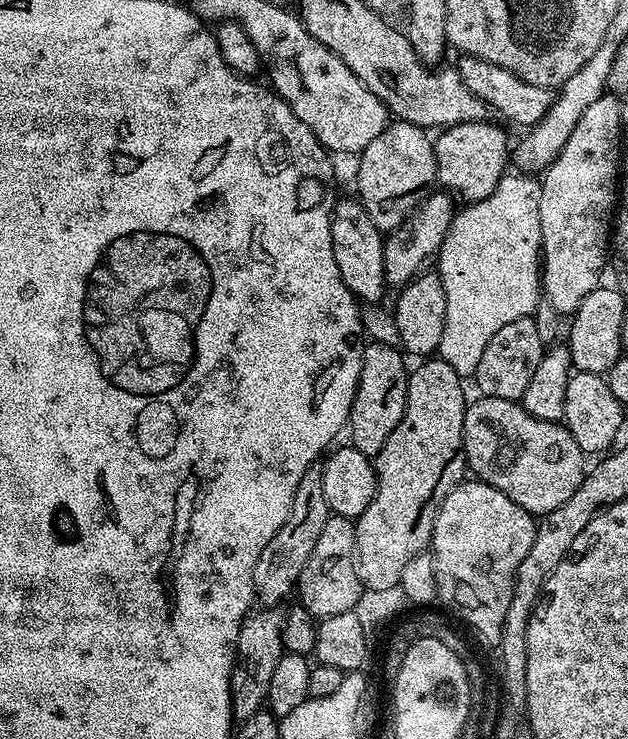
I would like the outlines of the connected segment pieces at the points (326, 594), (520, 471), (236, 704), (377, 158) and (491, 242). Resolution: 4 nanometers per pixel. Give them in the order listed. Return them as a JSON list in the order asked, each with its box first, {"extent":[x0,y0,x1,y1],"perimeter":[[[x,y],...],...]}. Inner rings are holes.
[{"extent":[298,515,362,618],"perimeter":[[[329,515],[318,542],[314,542],[314,554],[310,554],[310,562],[306,562],[300,575],[298,596],[299,592],[299,607],[317,618],[346,614],[357,607],[362,585],[356,569],[356,526],[349,517]]]},{"extent":[464,396,586,518],"perimeter":[[[480,396],[465,407],[464,458],[469,471],[539,518],[562,506],[586,475],[585,453],[563,423],[534,418],[519,401]]]},{"extent":[230,606,285,722],"perimeter":[[[268,606],[260,611],[264,612],[253,611],[245,616],[236,643],[236,662],[232,666],[230,678],[230,702],[232,715],[240,722],[251,719],[256,712],[265,707],[270,690],[270,678],[285,653],[282,642],[284,612],[276,606]]]},{"extent":[358,119,437,234],"perimeter":[[[393,119],[382,134],[359,153],[358,160],[358,199],[381,234],[393,232],[429,196],[430,189],[437,183],[433,137],[405,120]]]},{"extent":[438,174,542,378],"perimeter":[[[505,174],[501,176],[498,186],[494,186],[494,190],[486,199],[479,200],[477,204],[461,207],[461,212],[459,209],[453,215],[452,225],[448,228],[446,238],[440,247],[438,271],[440,273],[440,281],[442,282],[442,290],[446,290],[446,326],[442,330],[442,342],[438,349],[438,356],[439,359],[445,360],[450,366],[454,366],[454,370],[461,378],[475,377],[482,353],[485,352],[486,346],[490,343],[490,338],[494,338],[497,330],[502,330],[502,326],[506,326],[518,318],[532,316],[535,313],[535,308],[542,304],[542,249],[540,247],[540,239],[542,238],[542,226],[540,225],[542,190],[540,189],[540,180],[532,174],[515,175]]]}]

